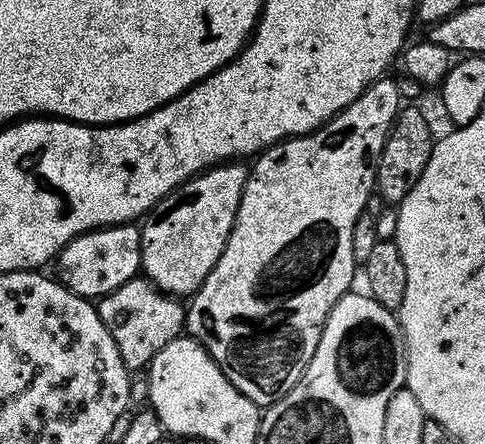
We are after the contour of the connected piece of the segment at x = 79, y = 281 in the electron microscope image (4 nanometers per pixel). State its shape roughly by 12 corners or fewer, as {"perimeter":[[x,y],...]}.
{"perimeter":[[136,223],[84,232],[55,257],[96,301],[141,272]]}

